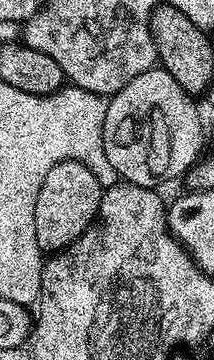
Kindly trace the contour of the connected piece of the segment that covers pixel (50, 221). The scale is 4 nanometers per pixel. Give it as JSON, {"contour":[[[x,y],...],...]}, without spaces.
{"contour":[[[65,160],[48,170],[48,178],[44,178],[40,194],[36,194],[34,207],[36,242],[43,253],[63,252],[90,229],[91,224],[99,219],[103,191],[96,174],[75,160]]]}

